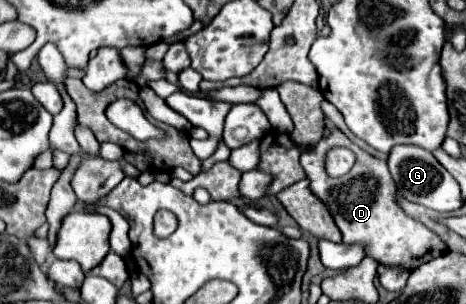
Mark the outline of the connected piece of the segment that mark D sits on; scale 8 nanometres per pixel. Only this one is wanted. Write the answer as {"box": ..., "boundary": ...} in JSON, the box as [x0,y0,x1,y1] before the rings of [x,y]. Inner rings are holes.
{"box":[300,130,446,270],"boundary":[[[334,130],[332,134],[324,136],[310,152],[304,150],[300,156],[300,164],[310,180],[310,190],[328,204],[336,218],[336,226],[340,228],[344,236],[344,244],[360,244],[364,246],[364,252],[370,252],[370,256],[384,266],[402,266],[408,270],[414,270],[424,256],[440,256],[446,250],[446,244],[424,224],[412,220],[402,212],[402,208],[396,202],[396,184],[388,172],[388,166],[384,160],[378,160],[358,148],[352,140],[348,140],[340,130]],[[344,146],[354,152],[356,162],[352,170],[340,178],[330,178],[326,174],[326,154],[328,150]]]}

